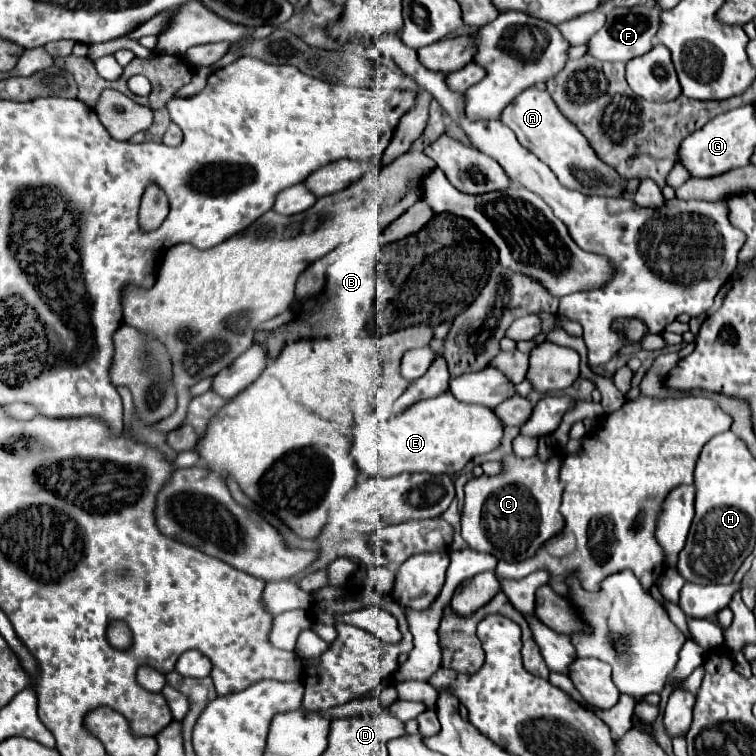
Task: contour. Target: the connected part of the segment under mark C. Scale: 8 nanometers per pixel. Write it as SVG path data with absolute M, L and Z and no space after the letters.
M555 453L547 463L541 463L537 457L529 459L517 459L515 455L507 457L503 461L505 473L497 477L475 477L465 485L465 509L461 515L463 523L463 539L469 543L471 549L491 553L497 559L505 561L521 561L527 559L543 541L551 539L559 529L563 529L563 517L559 513L561 505L561 483L559 483L559 467L563 457Z

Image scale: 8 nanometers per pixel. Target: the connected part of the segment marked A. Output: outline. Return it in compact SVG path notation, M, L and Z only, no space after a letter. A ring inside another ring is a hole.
M537 87L525 89L519 97L515 97L511 105L507 105L507 109L501 113L501 121L509 129L513 129L519 143L523 143L545 165L549 165L549 169L559 177L559 181L563 181L563 185L587 195L629 197L625 195L623 177L597 157L585 135L559 111L547 91L539 91Z

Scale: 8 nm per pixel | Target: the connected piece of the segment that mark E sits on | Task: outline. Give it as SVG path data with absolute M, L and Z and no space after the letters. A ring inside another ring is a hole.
M451 391L439 397L411 405L405 413L383 417L375 427L375 451L379 469L377 475L393 477L399 473L459 473L473 457L485 455L501 445L503 423L493 409L483 405L467 405L457 401Z

